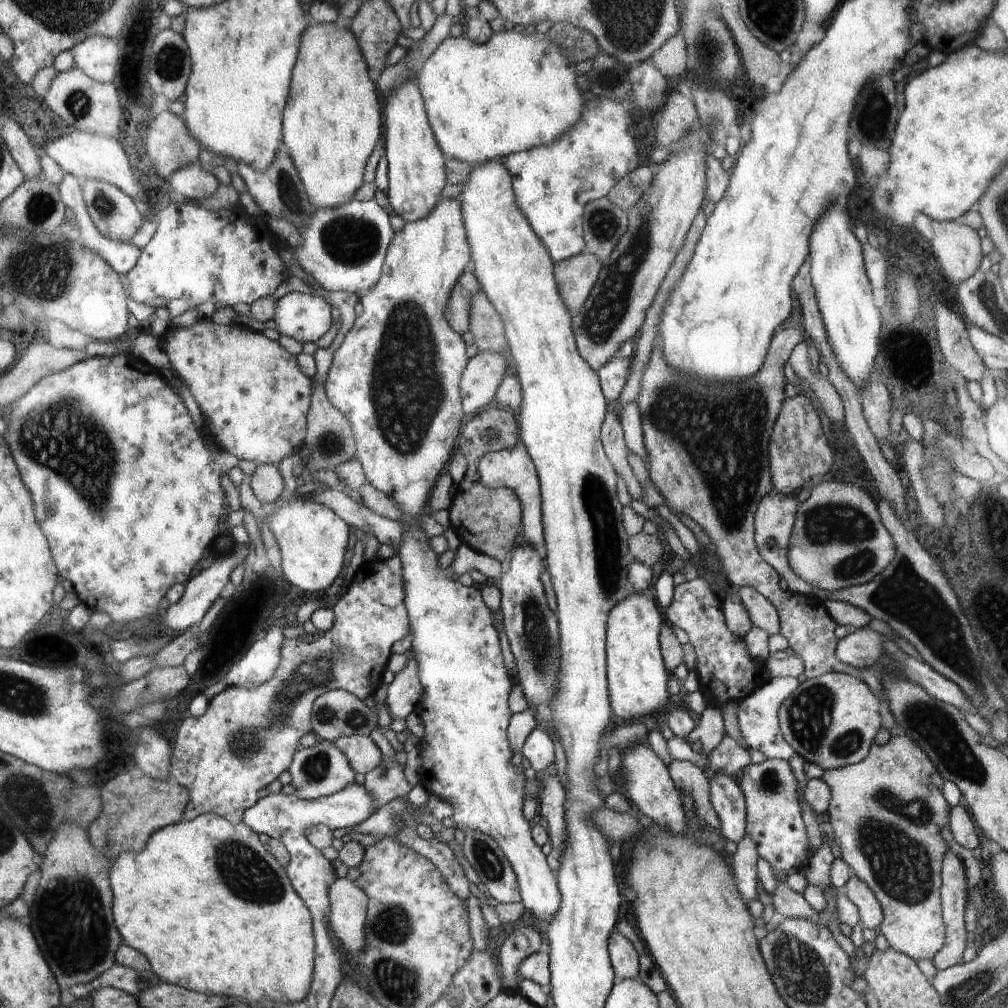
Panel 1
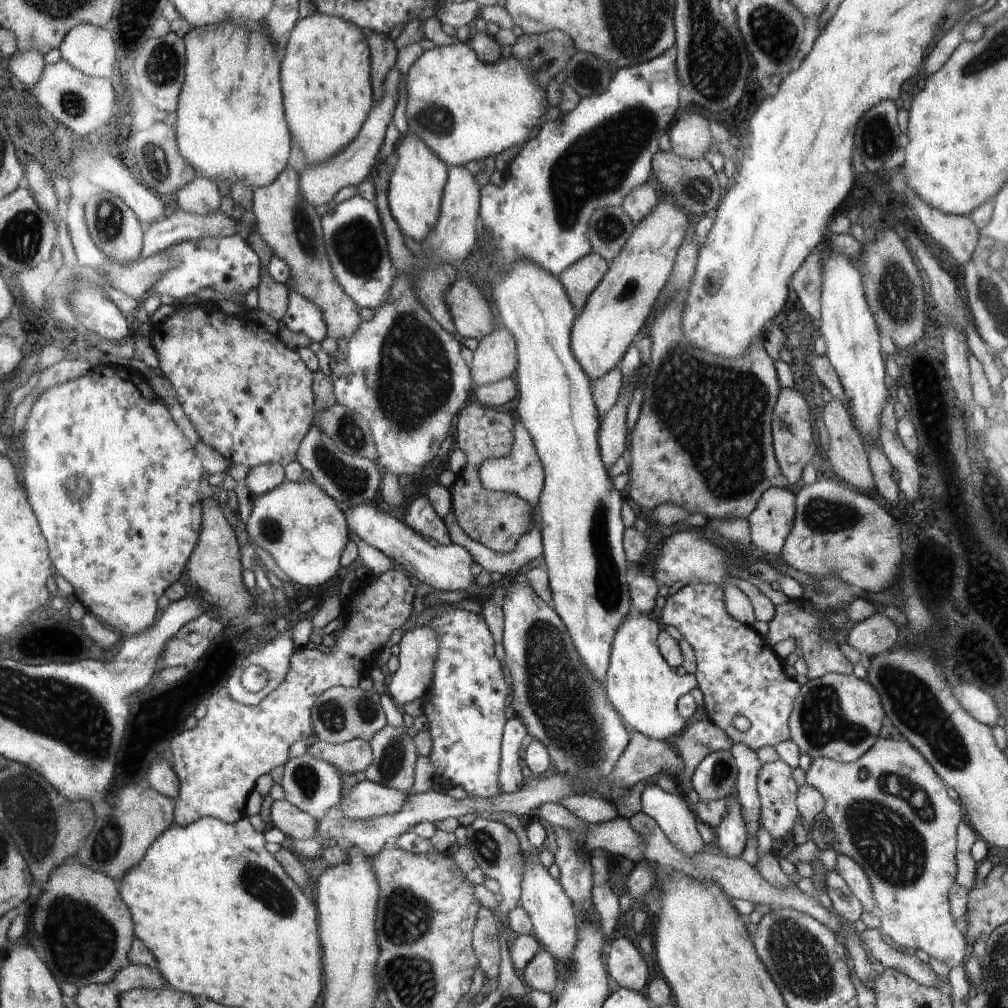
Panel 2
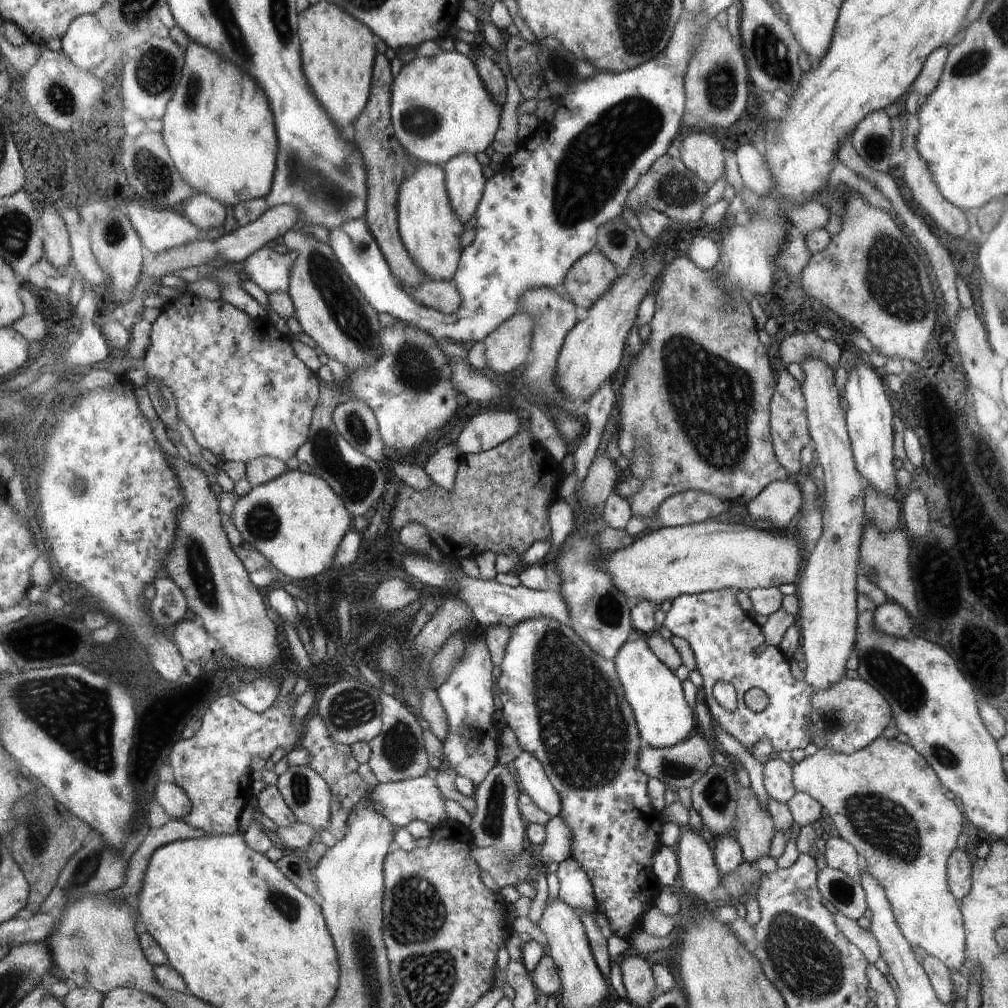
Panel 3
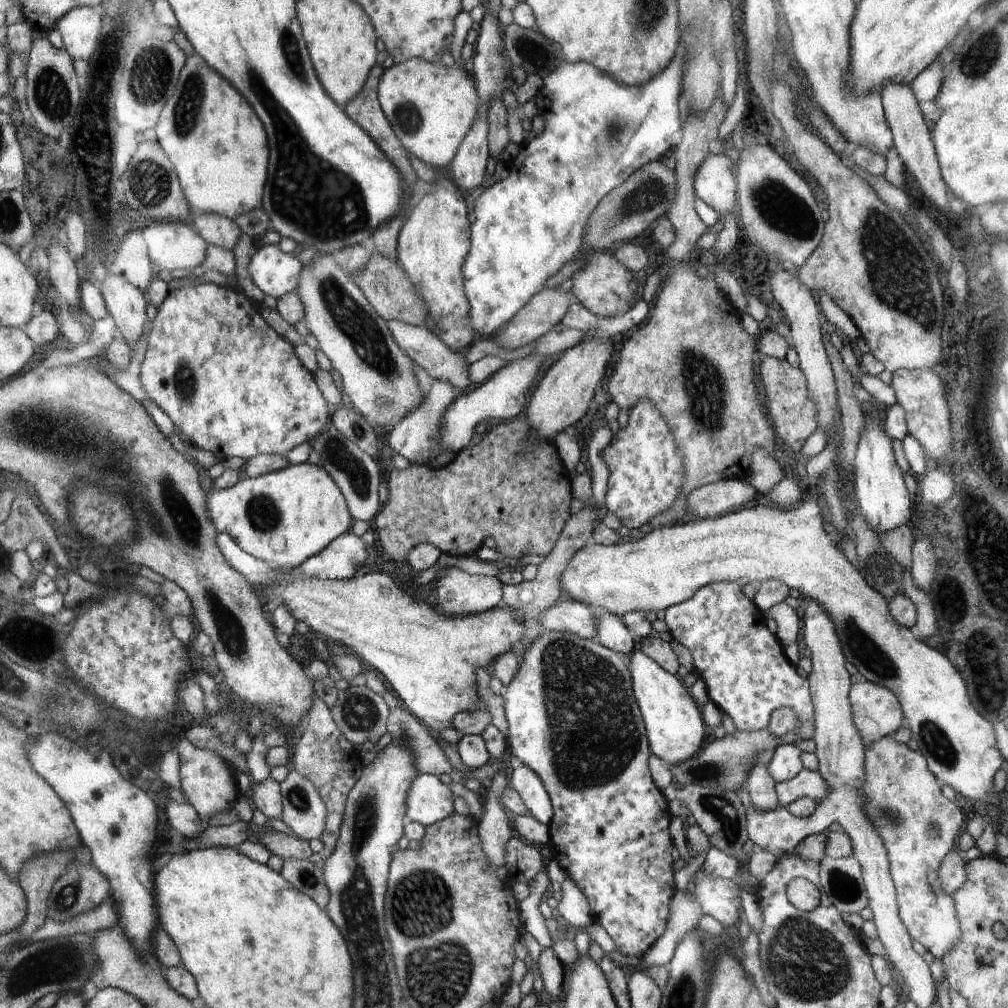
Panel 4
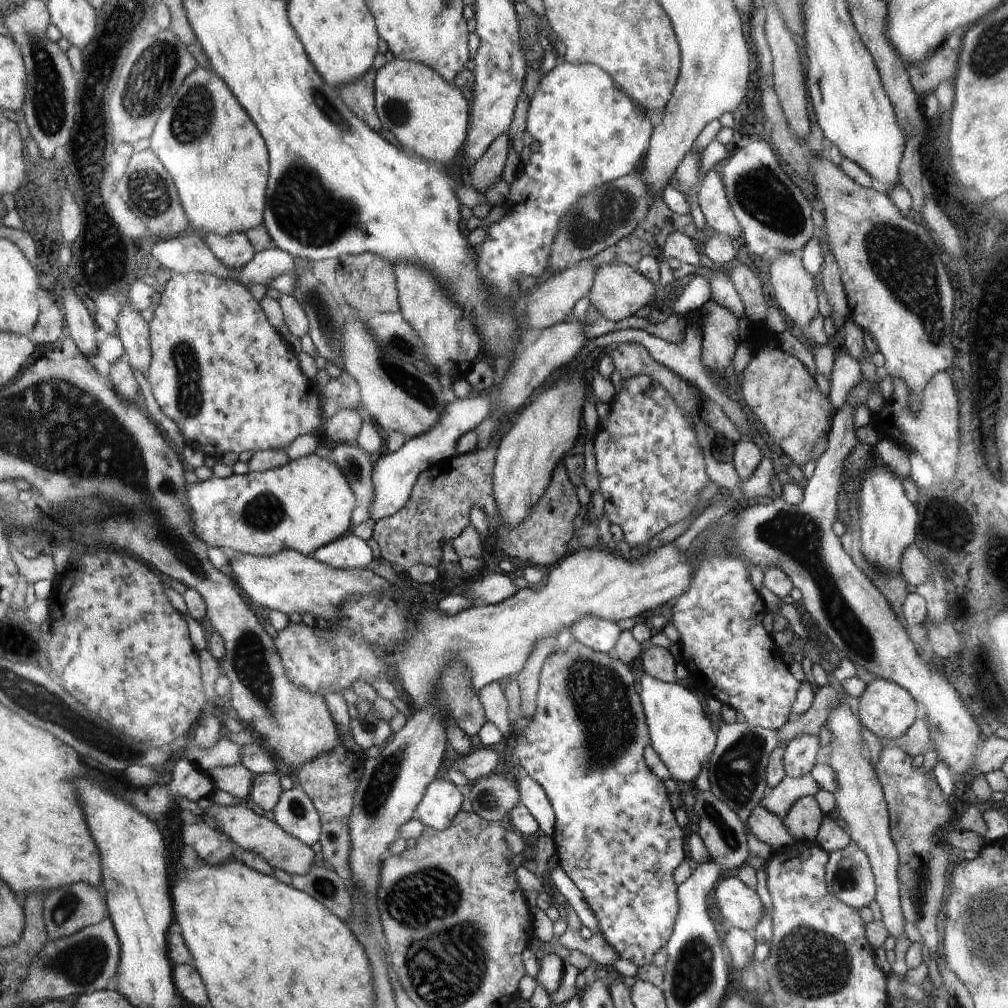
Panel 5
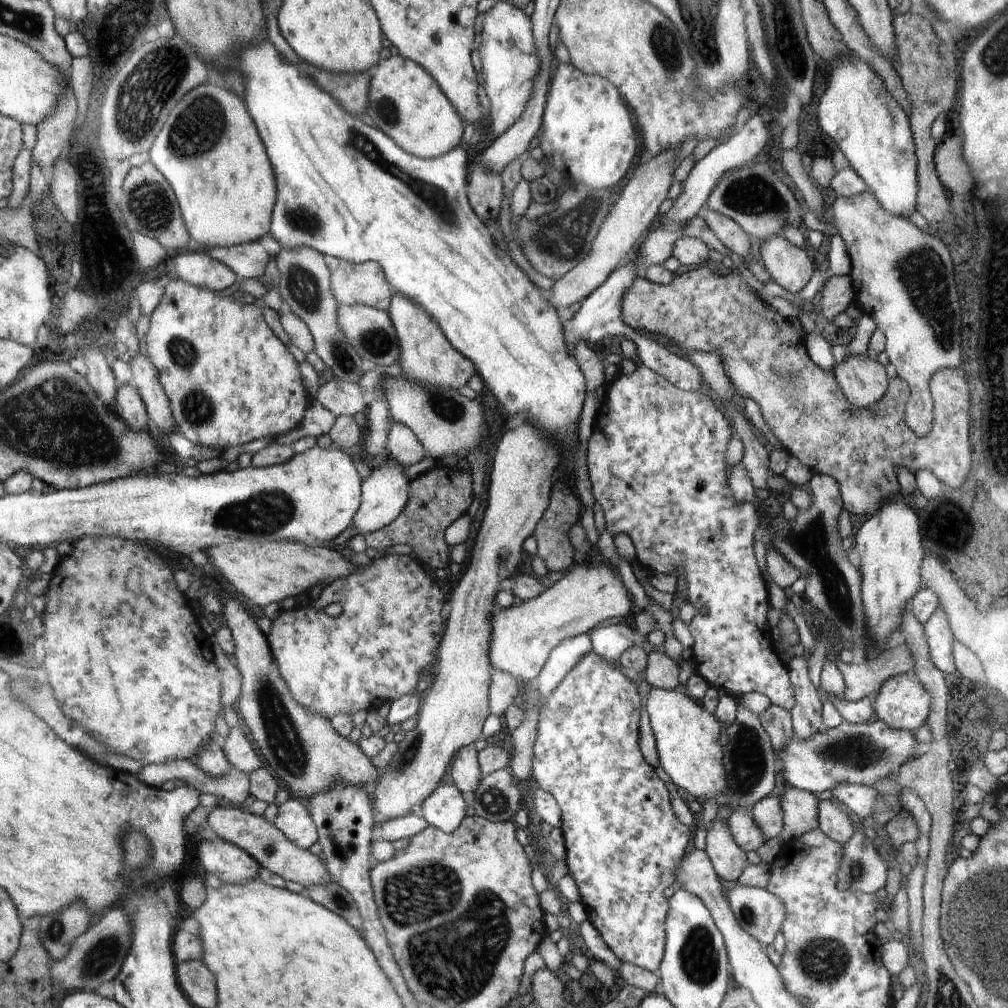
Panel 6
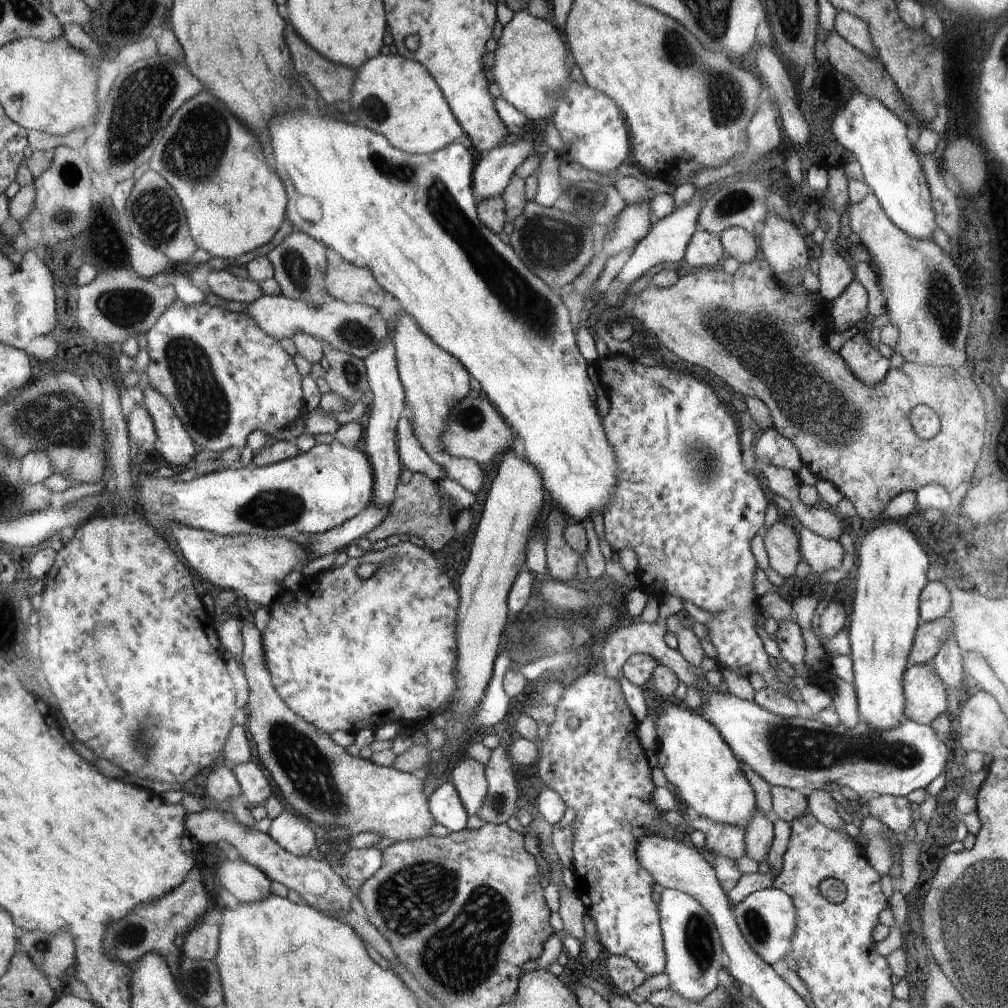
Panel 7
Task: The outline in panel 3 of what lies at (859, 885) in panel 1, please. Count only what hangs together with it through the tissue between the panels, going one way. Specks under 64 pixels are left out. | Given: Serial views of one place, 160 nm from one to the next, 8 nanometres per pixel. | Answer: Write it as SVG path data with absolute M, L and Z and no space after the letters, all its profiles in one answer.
M826 837L823 841L823 853L828 866L844 871L859 882L860 869L863 866L862 857L852 843L842 837Z

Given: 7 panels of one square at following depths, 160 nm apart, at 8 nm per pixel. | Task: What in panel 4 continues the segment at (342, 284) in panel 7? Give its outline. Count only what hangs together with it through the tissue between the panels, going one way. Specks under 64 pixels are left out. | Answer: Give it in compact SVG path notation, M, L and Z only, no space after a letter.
M374 250L370 254L368 264L362 268L360 274L351 274L352 281L362 290L362 293L376 313L387 322L390 320L398 320L405 324L415 325L419 323L418 312L422 306L426 306L414 292L412 282L406 277L406 272L400 269L395 260L384 258L380 252Z

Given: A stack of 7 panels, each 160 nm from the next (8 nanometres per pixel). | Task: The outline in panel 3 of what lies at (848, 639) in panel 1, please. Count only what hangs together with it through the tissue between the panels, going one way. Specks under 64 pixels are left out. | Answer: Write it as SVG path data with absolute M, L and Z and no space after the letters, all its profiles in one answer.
M887 600L884 604L877 606L873 621L879 631L896 638L908 638L912 630L912 622L910 622L908 613L894 601Z

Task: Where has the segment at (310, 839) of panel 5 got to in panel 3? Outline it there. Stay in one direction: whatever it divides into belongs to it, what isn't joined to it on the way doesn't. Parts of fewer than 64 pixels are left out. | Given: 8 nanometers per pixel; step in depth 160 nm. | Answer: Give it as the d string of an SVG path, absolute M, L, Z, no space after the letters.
M308 765L288 767L275 784L296 820L322 831L331 817L331 790L325 778Z

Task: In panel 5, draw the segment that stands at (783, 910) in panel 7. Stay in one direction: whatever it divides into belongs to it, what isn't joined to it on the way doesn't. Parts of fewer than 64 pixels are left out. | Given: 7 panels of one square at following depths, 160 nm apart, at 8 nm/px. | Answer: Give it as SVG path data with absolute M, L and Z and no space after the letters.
M734 876L717 882L713 897L725 925L753 934L760 920L764 918L764 906L760 896Z

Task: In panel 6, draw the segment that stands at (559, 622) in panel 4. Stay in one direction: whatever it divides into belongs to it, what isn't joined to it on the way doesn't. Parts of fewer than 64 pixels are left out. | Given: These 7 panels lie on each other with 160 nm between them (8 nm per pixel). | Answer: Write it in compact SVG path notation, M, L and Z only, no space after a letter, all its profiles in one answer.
M625 623L594 628L588 632L588 636L595 654L614 663L620 659L624 650L632 646L640 646L643 649L647 637Z

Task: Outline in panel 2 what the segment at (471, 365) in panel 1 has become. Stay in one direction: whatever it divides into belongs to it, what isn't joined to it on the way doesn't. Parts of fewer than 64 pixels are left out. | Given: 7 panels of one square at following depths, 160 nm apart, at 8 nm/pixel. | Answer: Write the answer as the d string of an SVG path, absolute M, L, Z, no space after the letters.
M498 325L490 334L484 335L473 353L470 370L474 389L510 378L518 366L514 335L504 325Z

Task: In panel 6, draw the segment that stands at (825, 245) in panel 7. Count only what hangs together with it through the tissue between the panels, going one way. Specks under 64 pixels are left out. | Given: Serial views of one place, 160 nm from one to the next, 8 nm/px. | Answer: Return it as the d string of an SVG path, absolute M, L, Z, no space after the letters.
M832 275L825 281L822 292L822 314L833 322L833 318L845 312L855 298L849 275Z

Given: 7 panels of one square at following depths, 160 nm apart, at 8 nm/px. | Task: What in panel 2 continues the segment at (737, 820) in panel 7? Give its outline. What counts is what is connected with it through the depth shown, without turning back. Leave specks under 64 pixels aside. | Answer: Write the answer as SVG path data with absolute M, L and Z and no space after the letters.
M629 614L616 631L604 686L608 700L626 725L648 738L669 741L690 722L678 713L676 703L697 687L697 678L694 674L678 675L664 660L657 645L660 631L658 623L648 615Z

